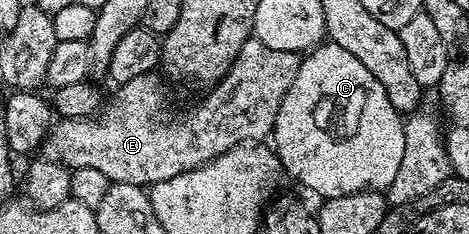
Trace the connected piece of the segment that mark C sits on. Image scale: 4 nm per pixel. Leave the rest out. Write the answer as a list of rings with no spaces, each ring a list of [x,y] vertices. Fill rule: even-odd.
[[[327,41],[304,54],[299,60],[297,77],[281,101],[273,132],[273,150],[279,156],[279,166],[288,171],[303,187],[323,199],[345,197],[358,191],[386,192],[400,168],[405,150],[404,116],[389,101],[381,81],[348,53],[341,45]]]

